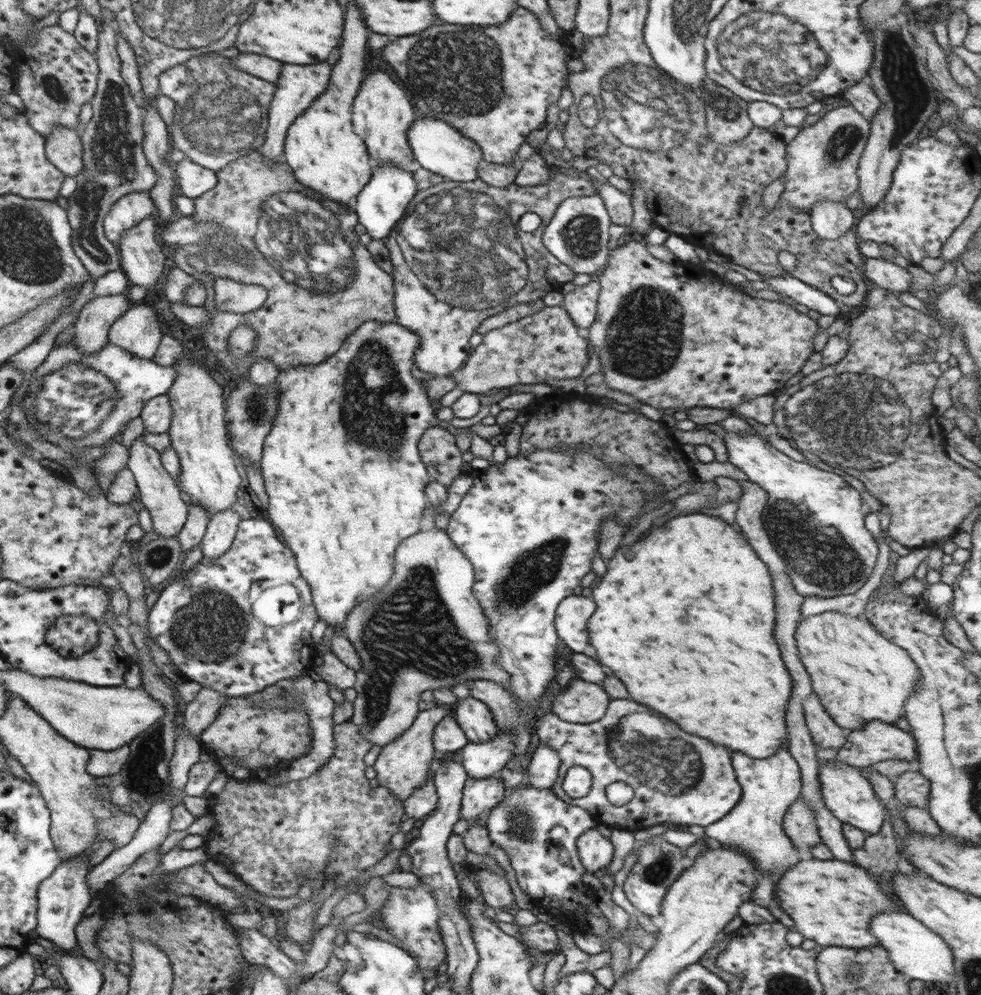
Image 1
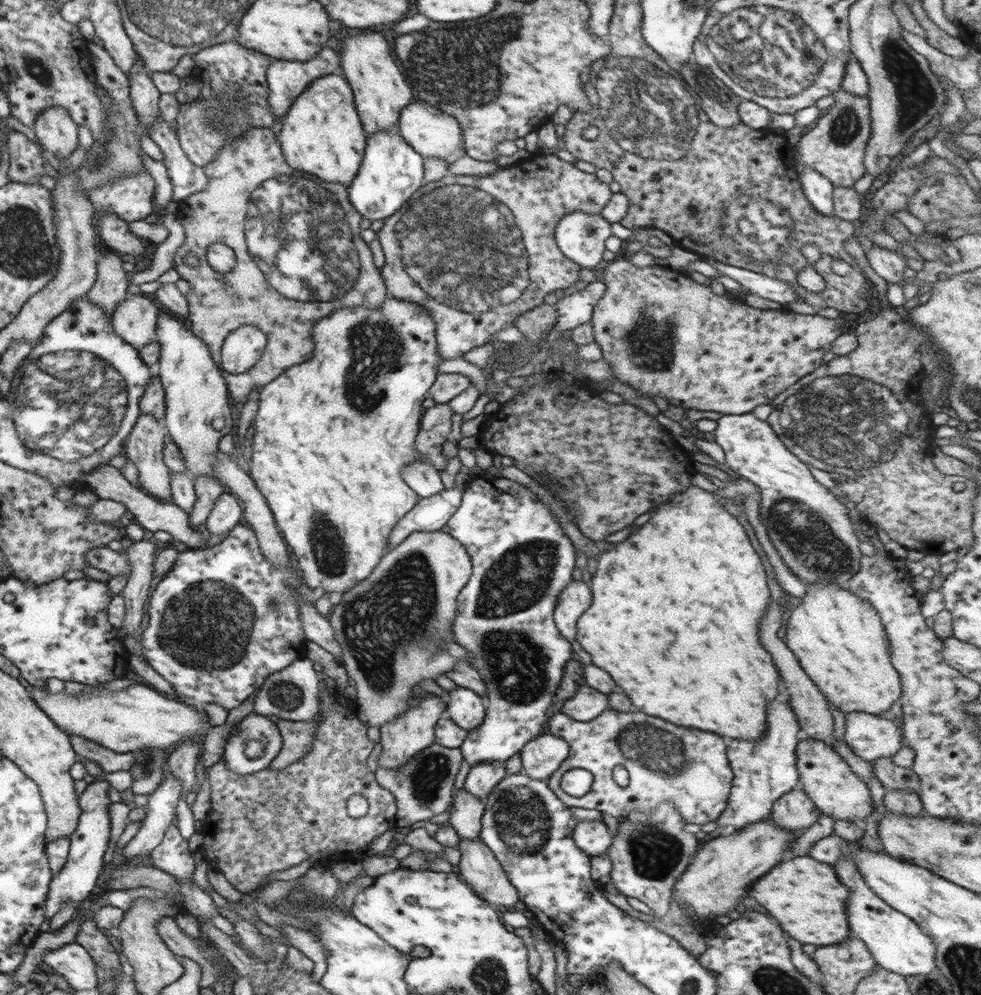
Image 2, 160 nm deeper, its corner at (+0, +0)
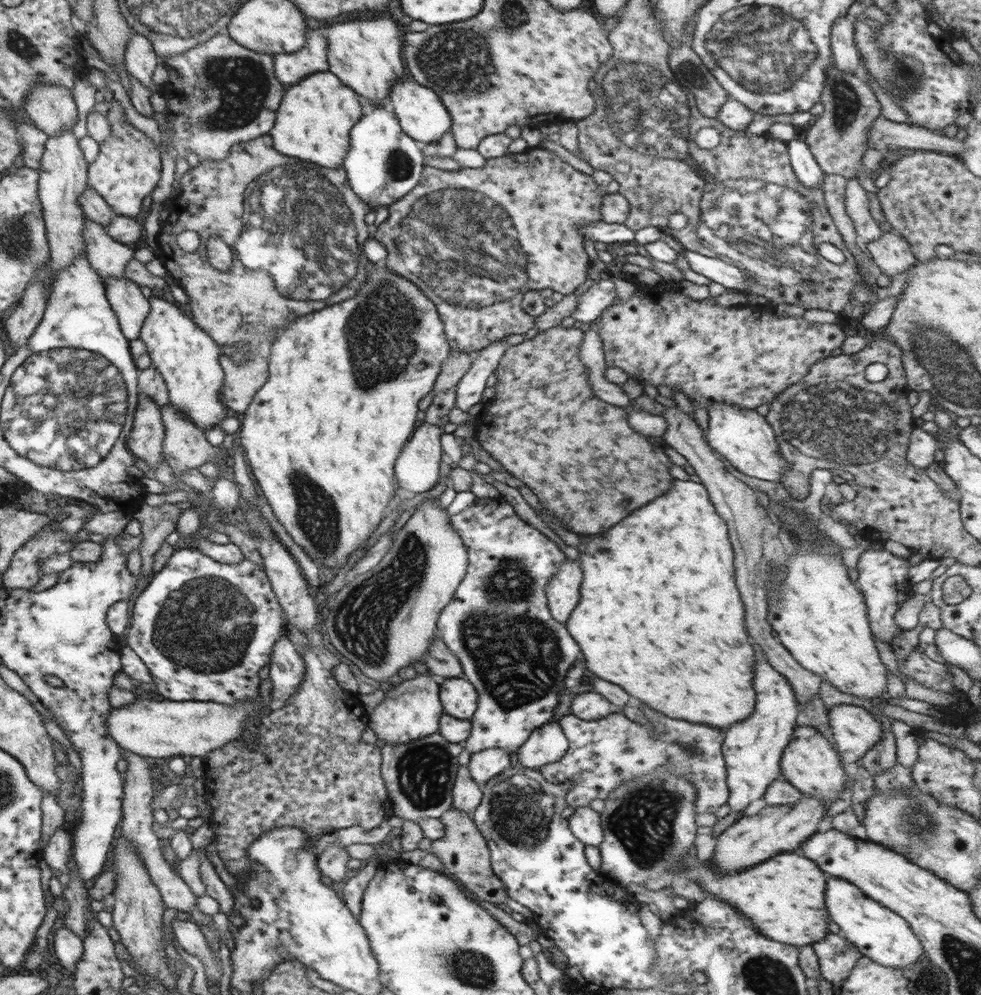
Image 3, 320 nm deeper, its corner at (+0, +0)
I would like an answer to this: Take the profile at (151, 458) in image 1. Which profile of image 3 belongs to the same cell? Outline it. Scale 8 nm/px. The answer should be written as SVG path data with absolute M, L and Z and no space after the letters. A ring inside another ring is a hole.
M139 393L139 399L133 418L133 427L127 436L127 447L144 461L153 471L163 458L163 440L165 428L161 417L161 409L144 393Z

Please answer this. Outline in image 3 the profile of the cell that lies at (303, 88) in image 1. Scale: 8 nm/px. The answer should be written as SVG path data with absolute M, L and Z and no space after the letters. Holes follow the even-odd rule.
M310 28L306 44L296 54L276 54L274 58L274 76L284 88L304 80L316 72L329 71L328 42L321 28Z

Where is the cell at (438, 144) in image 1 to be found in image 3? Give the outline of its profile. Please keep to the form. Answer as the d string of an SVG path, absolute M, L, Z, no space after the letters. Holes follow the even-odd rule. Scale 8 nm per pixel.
M406 77L400 78L396 82L396 86L392 86L389 100L389 107L396 116L401 129L419 145L436 143L448 129L452 128L450 114L444 104L440 102L440 97L420 84L412 83L412 80L408 80Z

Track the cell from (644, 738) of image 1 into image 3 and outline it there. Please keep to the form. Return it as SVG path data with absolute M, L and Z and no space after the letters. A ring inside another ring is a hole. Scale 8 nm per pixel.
M616 710L600 720L593 721L582 720L572 713L562 716L557 722L570 742L568 750L560 760L544 765L538 770L552 784L571 782L566 802L567 807L573 809L590 806L590 802L595 799L608 800L608 796L612 796L611 792L632 776L651 776L656 772L663 772L664 769L670 769L675 775L686 777L695 784L697 788L696 803L694 803L696 815L704 812L714 813L722 805L727 804L729 800L727 770L721 751L725 735L714 727L668 718L654 710L644 710L644 714L649 720L649 726L636 723L624 713L616 712Z

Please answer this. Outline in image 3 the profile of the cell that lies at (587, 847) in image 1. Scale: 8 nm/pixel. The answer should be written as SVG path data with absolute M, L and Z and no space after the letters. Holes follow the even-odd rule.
M589 806L574 809L574 813L567 819L572 834L585 845L597 846L603 837L600 814Z

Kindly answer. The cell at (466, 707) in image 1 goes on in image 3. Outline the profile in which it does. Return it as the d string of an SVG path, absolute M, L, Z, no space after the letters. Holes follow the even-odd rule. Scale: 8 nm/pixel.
M445 678L439 684L439 699L443 712L454 718L471 720L478 706L478 693L466 678Z

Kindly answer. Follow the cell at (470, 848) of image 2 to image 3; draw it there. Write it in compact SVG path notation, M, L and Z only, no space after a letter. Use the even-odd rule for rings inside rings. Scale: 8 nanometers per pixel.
M448 809L440 819L444 825L444 836L433 840L427 851L435 854L448 872L454 875L466 889L486 902L505 907L508 892L502 880L494 874L486 839L477 829L472 815L464 811Z

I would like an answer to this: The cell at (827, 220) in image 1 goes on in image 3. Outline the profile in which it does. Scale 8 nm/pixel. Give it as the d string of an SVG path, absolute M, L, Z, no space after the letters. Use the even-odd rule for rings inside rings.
M801 135L787 142L787 151L791 167L801 185L806 188L818 187L823 190L825 173Z

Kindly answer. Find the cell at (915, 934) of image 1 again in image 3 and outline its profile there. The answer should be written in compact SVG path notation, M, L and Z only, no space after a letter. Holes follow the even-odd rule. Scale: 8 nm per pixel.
M828 876L826 908L829 917L838 924L842 936L848 939L863 956L882 966L904 968L925 958L922 943L903 916L868 898L855 884Z

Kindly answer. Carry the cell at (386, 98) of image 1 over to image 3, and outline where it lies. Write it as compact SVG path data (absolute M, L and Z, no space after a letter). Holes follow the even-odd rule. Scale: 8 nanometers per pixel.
M383 14L357 17L356 20L333 23L322 28L328 42L328 69L342 84L361 96L364 106L389 107L392 86L404 78L403 40L400 28Z

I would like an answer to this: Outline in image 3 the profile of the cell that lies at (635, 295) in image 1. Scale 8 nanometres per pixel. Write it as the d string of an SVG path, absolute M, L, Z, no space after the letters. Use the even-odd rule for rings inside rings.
M626 274L620 275L623 279L631 281L635 286L636 290L634 294L626 299L626 301L619 301L617 298L613 300L613 303L602 312L600 318L600 338L604 349L605 363L608 367L617 366L622 370L625 370L630 377L636 378L642 384L649 383L652 386L660 386L665 384L670 386L672 389L680 389L684 394L694 402L698 402L701 407L707 410L711 407L712 403L730 403L731 405L745 408L745 409L756 409L757 406L766 402L771 403L783 390L796 384L799 380L803 379L803 376L807 375L809 368L819 360L829 357L832 350L841 348L842 343L846 336L844 331L838 325L834 324L813 324L807 322L802 317L793 317L792 315L783 316L780 314L773 314L767 312L754 312L750 307L747 306L736 306L736 307L718 307L714 305L713 297L696 301L691 297L687 297L682 294L680 284L673 281L661 281L655 286L647 286L636 280L634 276Z

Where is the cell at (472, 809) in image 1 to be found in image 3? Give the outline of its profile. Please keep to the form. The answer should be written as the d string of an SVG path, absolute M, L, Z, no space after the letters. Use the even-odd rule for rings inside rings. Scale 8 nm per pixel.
M491 748L472 753L467 767L471 777L482 786L494 778L494 775L510 767L510 753L503 748Z

